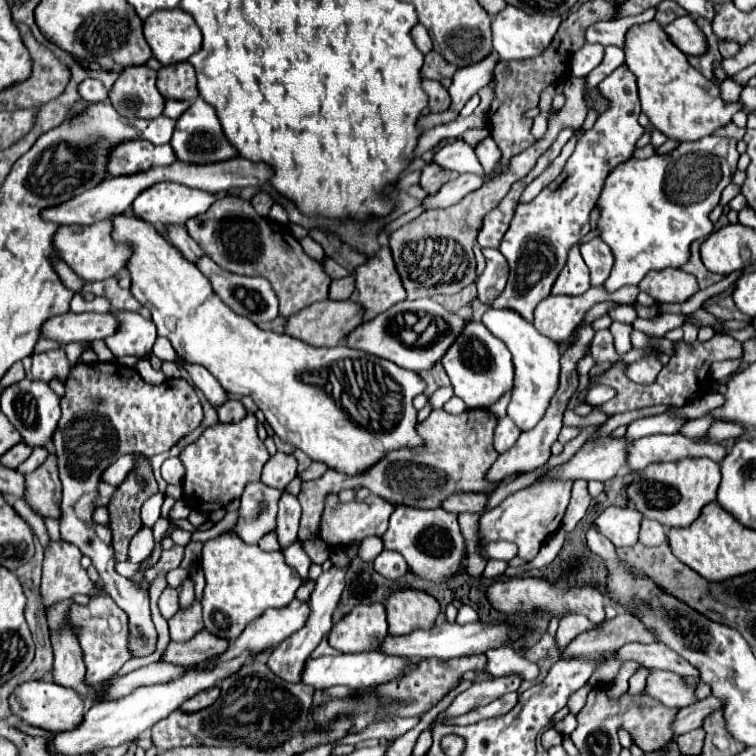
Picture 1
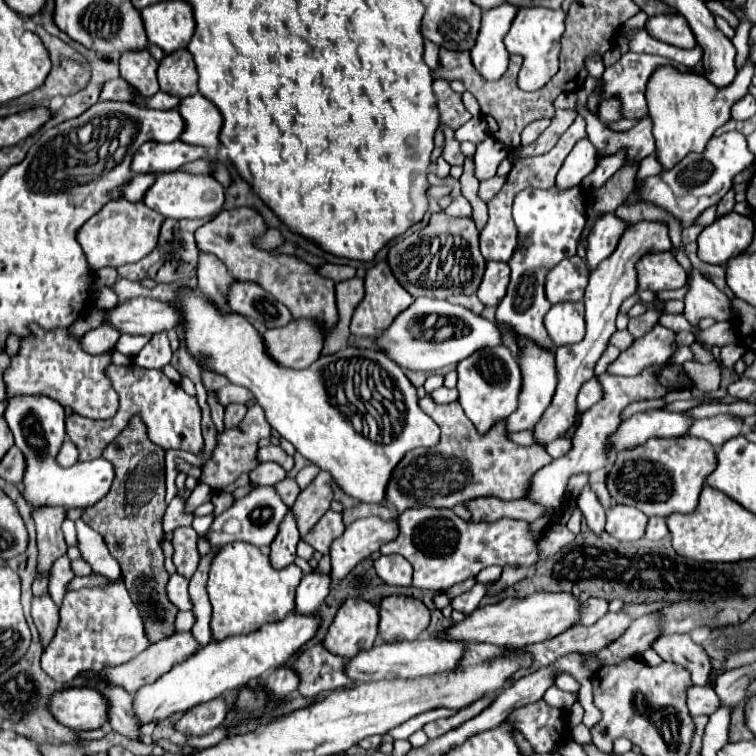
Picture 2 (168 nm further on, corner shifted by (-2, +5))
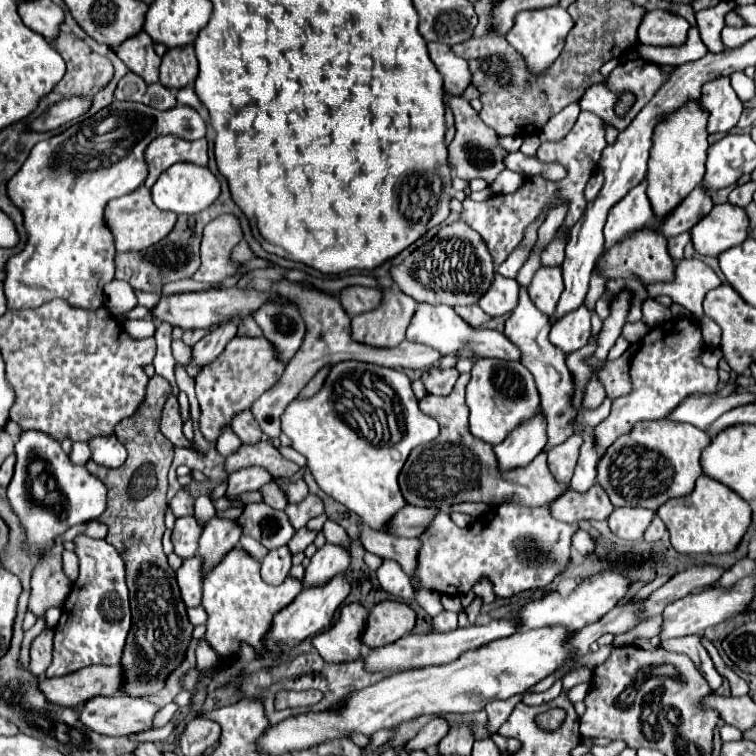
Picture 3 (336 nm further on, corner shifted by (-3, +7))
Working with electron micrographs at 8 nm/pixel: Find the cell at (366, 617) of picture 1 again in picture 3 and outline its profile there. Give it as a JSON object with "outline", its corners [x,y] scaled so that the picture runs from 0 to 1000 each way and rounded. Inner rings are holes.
{"outline":[[[475,798],[456,800],[448,819],[414,843],[414,856],[430,874],[470,874],[478,861],[478,837],[485,813],[485,806]]]}

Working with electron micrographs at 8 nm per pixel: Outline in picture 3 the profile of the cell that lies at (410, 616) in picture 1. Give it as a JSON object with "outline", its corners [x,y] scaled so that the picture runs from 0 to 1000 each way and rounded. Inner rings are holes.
{"outline":[[[507,795],[488,808],[478,851],[488,858],[515,853],[538,840],[549,827],[549,808],[530,795]]]}

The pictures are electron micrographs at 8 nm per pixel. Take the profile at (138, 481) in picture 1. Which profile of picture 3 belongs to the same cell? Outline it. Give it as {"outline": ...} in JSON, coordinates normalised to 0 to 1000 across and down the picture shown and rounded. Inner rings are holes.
{"outline":[[[205,496],[194,509],[194,525],[184,544],[152,565],[155,581],[171,599],[157,620],[139,620],[123,610],[112,615],[120,628],[142,642],[142,673],[131,689],[144,697],[142,716],[157,729],[168,747],[176,824],[157,874],[163,885],[163,911],[157,914],[173,922],[200,922],[218,909],[221,896],[242,877],[255,837],[255,827],[250,824],[237,787],[231,755],[224,750],[221,734],[213,724],[218,702],[216,681],[221,673],[221,623],[229,610],[229,589],[216,578],[210,552],[224,522],[224,504]]]}

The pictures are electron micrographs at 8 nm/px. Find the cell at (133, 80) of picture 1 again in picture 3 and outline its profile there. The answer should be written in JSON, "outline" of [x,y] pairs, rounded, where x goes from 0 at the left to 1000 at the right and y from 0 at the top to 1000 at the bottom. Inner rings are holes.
{"outline":[[[187,41],[179,49],[171,49],[157,65],[155,73],[160,81],[165,81],[165,86],[181,97],[184,102],[189,102],[194,110],[205,110],[210,107],[210,86],[213,86],[213,75],[205,70],[202,65],[202,54],[200,49],[194,49],[192,41]]]}

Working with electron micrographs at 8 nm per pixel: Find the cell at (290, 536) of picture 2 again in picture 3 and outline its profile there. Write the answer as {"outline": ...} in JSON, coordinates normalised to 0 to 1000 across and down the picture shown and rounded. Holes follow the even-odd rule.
{"outline":[[[380,724],[361,726],[345,742],[345,763],[356,774],[372,774],[385,753],[385,731]]]}

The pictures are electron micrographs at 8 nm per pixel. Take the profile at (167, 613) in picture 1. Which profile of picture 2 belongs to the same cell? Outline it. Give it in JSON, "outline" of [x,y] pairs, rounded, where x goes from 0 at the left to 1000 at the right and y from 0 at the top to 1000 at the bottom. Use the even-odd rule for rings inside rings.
{"outline":[[[228,761],[222,774],[220,774],[220,784],[222,784],[222,792],[241,808],[249,808],[254,806],[254,798],[251,798],[251,790],[249,790],[249,769],[241,766],[238,761]]]}

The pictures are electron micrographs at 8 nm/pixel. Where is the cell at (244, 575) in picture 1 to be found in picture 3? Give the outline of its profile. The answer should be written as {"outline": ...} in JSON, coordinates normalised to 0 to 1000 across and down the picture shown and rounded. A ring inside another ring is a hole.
{"outline":[[[311,724],[269,766],[269,803],[276,813],[269,845],[290,869],[316,869],[313,861],[321,851],[335,856],[345,869],[358,864],[351,840],[358,832],[361,813],[380,803],[401,779],[398,769],[388,763],[380,763],[369,776],[353,774],[343,761],[343,747],[345,745],[337,742],[332,734]]]}

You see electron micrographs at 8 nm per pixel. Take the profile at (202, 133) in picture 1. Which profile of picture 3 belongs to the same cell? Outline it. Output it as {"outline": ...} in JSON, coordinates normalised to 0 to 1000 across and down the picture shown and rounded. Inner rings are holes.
{"outline":[[[253,112],[234,120],[234,134],[237,134],[239,139],[250,139],[250,142],[263,144],[266,149],[271,149],[271,147],[269,147],[269,139],[266,139],[266,134],[263,134],[263,128],[258,126],[258,118],[255,118]]]}

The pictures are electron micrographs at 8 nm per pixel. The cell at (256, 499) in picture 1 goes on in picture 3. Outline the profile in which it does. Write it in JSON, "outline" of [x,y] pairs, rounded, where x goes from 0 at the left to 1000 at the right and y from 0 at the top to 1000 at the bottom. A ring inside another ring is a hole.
{"outline":[[[353,665],[324,668],[313,692],[321,697],[324,708],[332,708],[353,726],[369,726],[390,708],[377,676],[364,676]]]}

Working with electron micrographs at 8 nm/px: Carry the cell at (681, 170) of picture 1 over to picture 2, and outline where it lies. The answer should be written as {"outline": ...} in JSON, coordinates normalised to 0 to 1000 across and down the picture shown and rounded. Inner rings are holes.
{"outline":[[[979,173],[955,176],[937,187],[929,205],[913,202],[907,205],[907,210],[897,213],[892,224],[876,226],[868,234],[854,234],[847,242],[841,239],[839,253],[828,261],[825,271],[841,271],[844,266],[854,266],[884,279],[889,287],[894,287],[902,295],[905,303],[915,300],[931,276],[947,271],[966,253],[971,231],[984,226],[995,213],[997,205],[992,202],[987,192],[987,181]]]}

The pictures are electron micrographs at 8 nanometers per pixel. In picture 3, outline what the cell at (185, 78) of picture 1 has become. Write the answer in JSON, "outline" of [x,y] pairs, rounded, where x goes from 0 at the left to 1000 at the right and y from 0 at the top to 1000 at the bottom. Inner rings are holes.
{"outline":[[[255,60],[229,62],[216,73],[213,83],[213,112],[234,120],[245,112],[253,112],[263,97],[261,75],[255,67]]]}

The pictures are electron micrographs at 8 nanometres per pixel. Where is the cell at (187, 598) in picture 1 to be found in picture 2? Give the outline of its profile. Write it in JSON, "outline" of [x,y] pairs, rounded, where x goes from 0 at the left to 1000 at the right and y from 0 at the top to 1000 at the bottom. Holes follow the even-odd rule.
{"outline":[[[235,697],[230,700],[230,747],[235,753],[235,761],[254,766],[257,755],[262,753],[265,734],[259,729],[259,716],[262,705],[254,697]]]}

